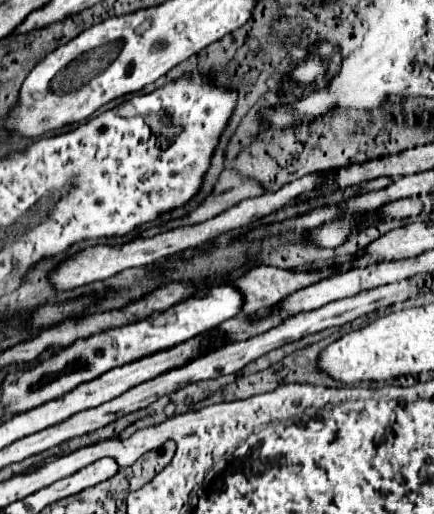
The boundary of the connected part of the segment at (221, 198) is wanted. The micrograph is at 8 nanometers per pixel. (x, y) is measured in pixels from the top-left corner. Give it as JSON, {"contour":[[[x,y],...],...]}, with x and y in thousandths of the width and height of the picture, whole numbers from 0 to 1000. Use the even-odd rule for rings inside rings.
{"contour":[[[518,325],[486,372],[486,379],[477,379],[435,418],[389,430],[371,442],[348,442],[339,449],[329,449],[320,461],[353,461],[380,446],[399,446],[399,442],[426,442],[426,438],[449,438],[459,430],[477,430],[505,414],[514,414],[518,407],[537,403],[541,395],[569,387],[569,383],[592,383],[606,375],[606,364],[588,364],[588,356],[551,356],[551,348],[541,348],[541,333],[532,333],[532,325]]]}

